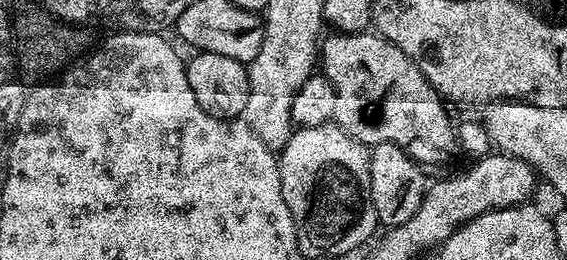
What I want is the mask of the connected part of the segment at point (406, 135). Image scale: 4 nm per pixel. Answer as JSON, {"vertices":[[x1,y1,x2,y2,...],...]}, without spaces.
{"vertices":[[373,30,364,32,335,31,321,41,320,44,320,72,327,76,336,90,336,114,333,123,339,124,352,138,361,144,373,146,375,144,400,144,411,146,419,140,438,152,455,151,456,124,450,121,446,113,447,105,438,91,424,78,424,74,392,42,388,42]]}

